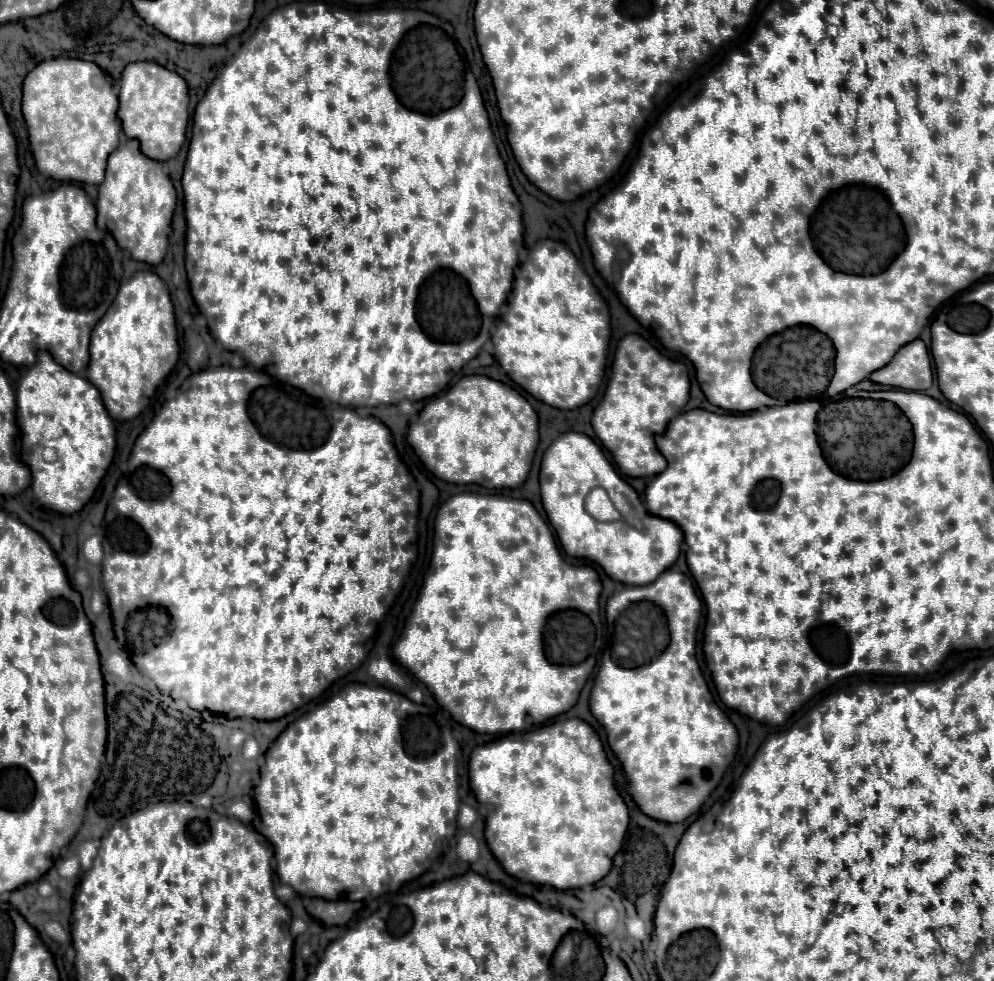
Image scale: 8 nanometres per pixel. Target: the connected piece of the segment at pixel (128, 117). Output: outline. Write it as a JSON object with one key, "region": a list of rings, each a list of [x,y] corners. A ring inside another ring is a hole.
{"region":[[[156,62],[128,64],[120,78],[118,118],[128,138],[140,142],[140,152],[152,160],[166,162],[174,158],[184,140],[188,126],[188,86],[186,82]]]}

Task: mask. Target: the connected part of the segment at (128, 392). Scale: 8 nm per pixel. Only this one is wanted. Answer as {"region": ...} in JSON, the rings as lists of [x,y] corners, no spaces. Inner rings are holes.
{"region":[[[138,272],[120,290],[112,308],[98,320],[90,340],[90,366],[86,378],[100,390],[112,420],[136,418],[154,396],[162,380],[178,362],[176,322],[170,294],[152,272]]]}

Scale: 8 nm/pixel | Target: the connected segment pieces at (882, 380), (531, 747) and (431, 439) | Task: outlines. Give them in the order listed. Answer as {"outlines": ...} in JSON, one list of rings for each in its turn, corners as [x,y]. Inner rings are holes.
{"outlines":[[[[914,340],[902,346],[890,364],[870,374],[870,380],[900,390],[928,390],[932,386],[932,368],[924,342]]],[[[570,718],[564,722],[554,722],[554,724],[546,724],[540,726],[536,730],[530,732],[520,732],[520,734],[508,734],[508,736],[500,736],[498,740],[494,740],[494,744],[486,744],[486,746],[476,746],[470,754],[470,762],[468,762],[468,776],[470,776],[470,790],[474,794],[474,798],[480,804],[488,806],[488,816],[486,816],[486,828],[484,828],[484,836],[488,842],[488,848],[492,850],[492,854],[496,856],[496,860],[500,862],[502,870],[514,878],[518,878],[520,882],[528,882],[528,884],[538,884],[538,886],[550,886],[554,890],[574,890],[574,888],[584,888],[590,884],[600,882],[612,868],[612,856],[620,850],[626,828],[628,828],[628,808],[622,800],[622,796],[618,794],[618,790],[614,788],[614,780],[612,780],[612,766],[606,760],[604,748],[600,738],[596,736],[596,732],[582,720],[578,718]]],[[[464,376],[422,408],[418,420],[408,428],[408,444],[420,462],[444,482],[478,484],[490,490],[518,488],[530,472],[538,446],[538,416],[528,400],[510,386],[486,376]]]]}

